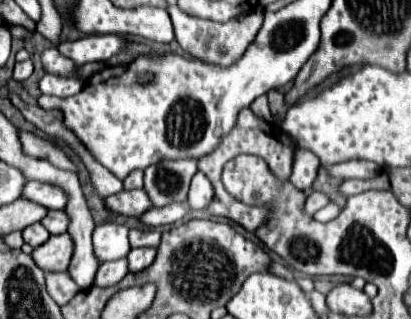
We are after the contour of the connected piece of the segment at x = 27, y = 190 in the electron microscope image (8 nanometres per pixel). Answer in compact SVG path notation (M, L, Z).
M39 181L25 183L21 197L29 199L33 203L39 203L47 209L63 209L65 201L67 201L65 193L59 187L49 185L49 183L39 183Z

